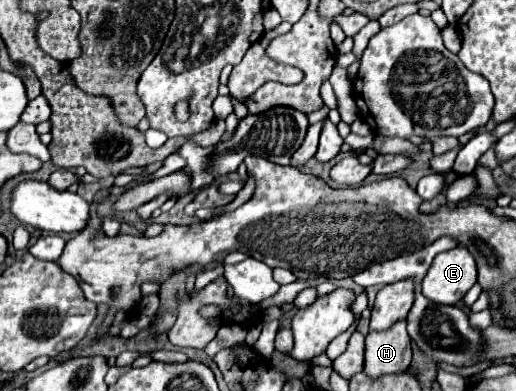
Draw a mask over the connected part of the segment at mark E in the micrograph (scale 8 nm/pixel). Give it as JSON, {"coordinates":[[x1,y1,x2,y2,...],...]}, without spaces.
{"coordinates":[[456,246,438,254,422,280,422,294,436,304,456,304,476,282,472,254]]}

